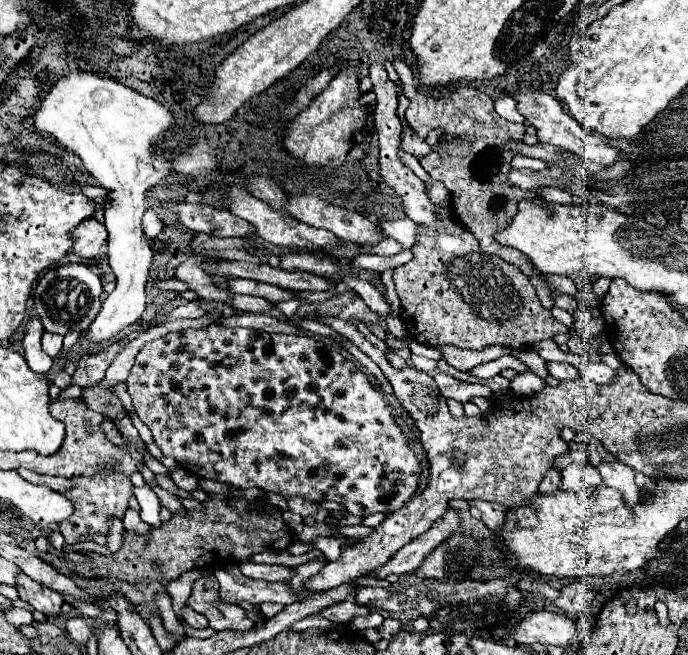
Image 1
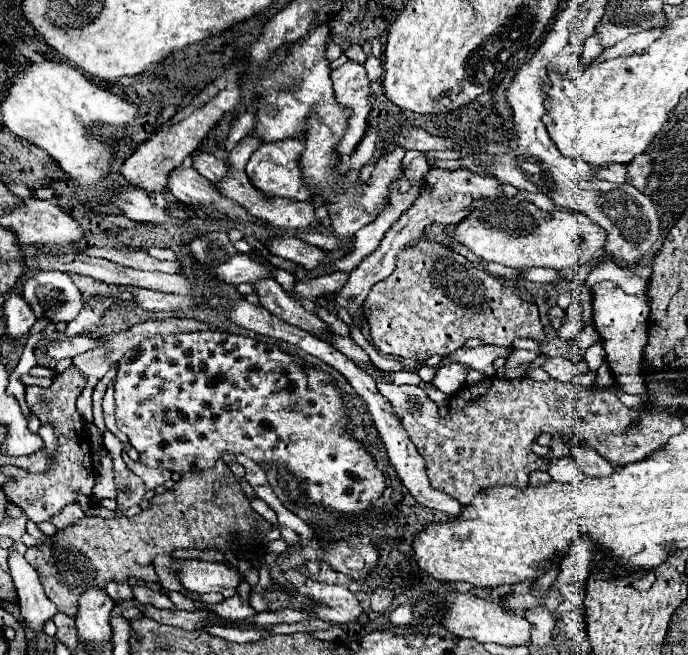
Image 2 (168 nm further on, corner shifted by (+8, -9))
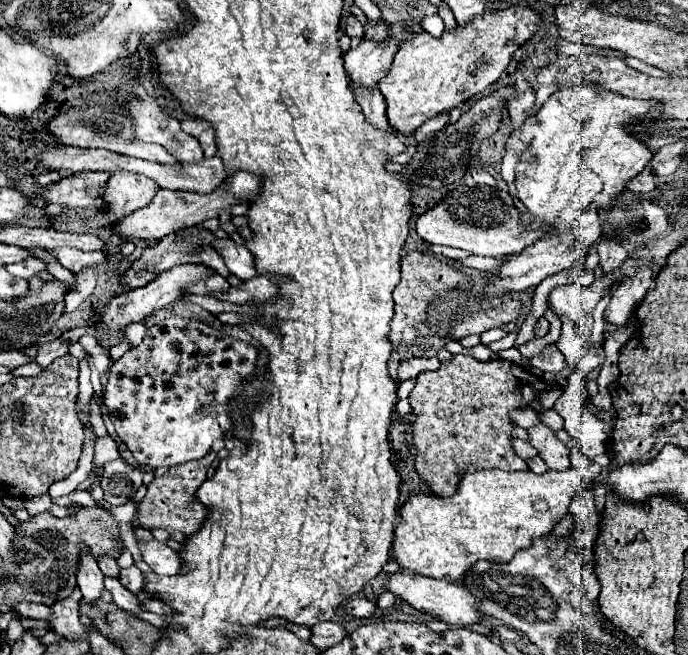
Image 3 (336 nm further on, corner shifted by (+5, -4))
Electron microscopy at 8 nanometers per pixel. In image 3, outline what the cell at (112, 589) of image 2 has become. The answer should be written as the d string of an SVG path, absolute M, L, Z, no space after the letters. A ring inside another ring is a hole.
M97 557L97 563L99 563L99 569L103 571L103 575L111 575L111 577L117 577L117 573L119 573L119 565L117 565L117 561L115 559L111 559L111 557Z

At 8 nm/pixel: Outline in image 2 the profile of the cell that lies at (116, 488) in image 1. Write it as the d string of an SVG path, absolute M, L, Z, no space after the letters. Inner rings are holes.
M70 366L62 374L54 378L54 384L50 388L40 388L40 386L26 386L26 402L30 410L44 422L56 424L56 436L60 440L60 452L56 452L56 468L52 472L46 472L44 476L24 472L20 468L2 468L4 474L14 476L12 482L4 484L4 490L8 490L8 498L20 506L26 516L38 526L42 522L50 522L52 516L60 514L64 506L70 506L78 502L78 494L84 496L86 500L92 500L94 494L94 484L96 484L96 472L88 464L92 462L92 448L88 442L88 432L82 416L76 410L76 398L84 390L84 376L78 372L76 366Z

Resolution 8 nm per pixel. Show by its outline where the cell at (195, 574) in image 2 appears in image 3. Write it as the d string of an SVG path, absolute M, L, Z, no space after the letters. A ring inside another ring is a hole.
M137 539L137 545L139 545L143 561L155 573L159 573L159 575L175 575L175 571L179 571L179 563L183 563L183 559L179 559L179 553L175 553L165 543L159 543L157 539L149 539L149 541Z

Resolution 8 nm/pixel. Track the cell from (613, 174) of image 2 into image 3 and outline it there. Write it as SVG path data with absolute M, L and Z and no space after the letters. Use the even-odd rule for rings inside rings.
M647 165L635 179L631 179L631 183L627 183L627 189L635 191L635 193L649 193L649 191L657 189L657 181L655 181L653 169Z

